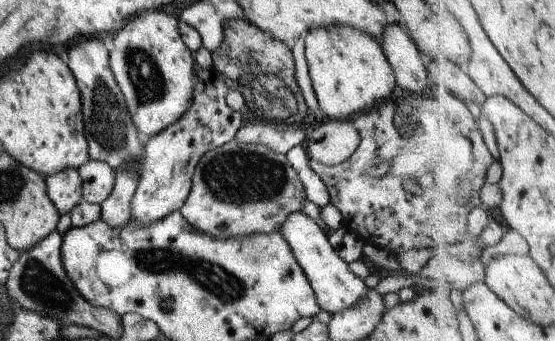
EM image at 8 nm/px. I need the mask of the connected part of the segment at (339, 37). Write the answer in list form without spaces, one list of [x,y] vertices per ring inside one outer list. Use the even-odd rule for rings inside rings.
[[[328,25],[307,30],[302,37],[308,76],[323,119],[350,120],[394,94],[395,76],[373,36],[348,25]]]

